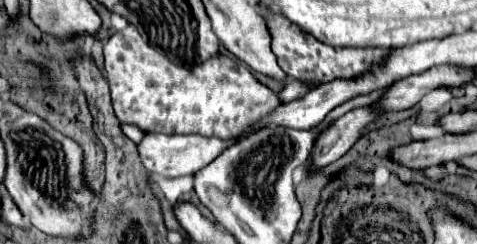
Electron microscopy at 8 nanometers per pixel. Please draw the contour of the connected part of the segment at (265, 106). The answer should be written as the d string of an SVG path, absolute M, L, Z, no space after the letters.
M134 25L106 41L104 59L116 117L122 123L140 127L144 133L234 139L282 105L278 93L262 85L236 57L218 53L202 65L186 69L154 51Z

